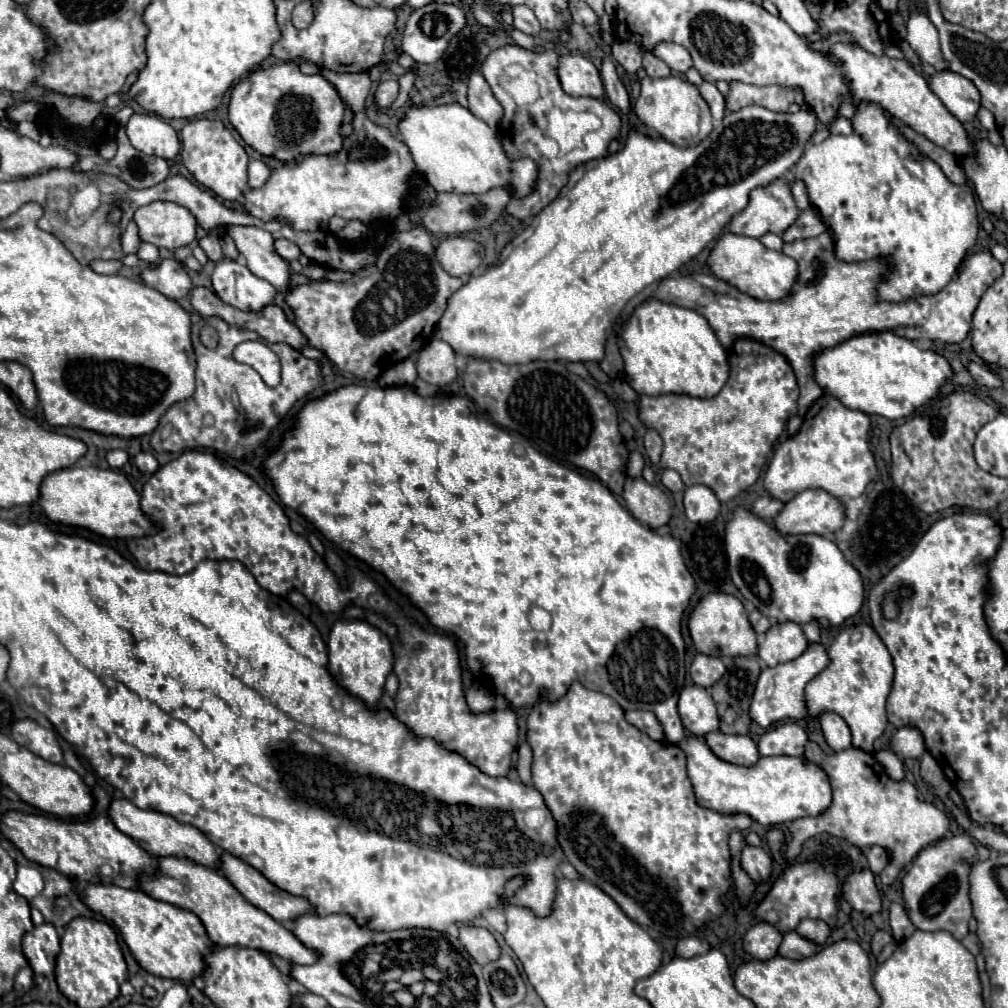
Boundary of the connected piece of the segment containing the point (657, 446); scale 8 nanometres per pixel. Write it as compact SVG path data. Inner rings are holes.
M654 430L646 432L646 436L644 436L644 448L646 448L648 460L652 464L658 464L660 456L662 456L662 438Z

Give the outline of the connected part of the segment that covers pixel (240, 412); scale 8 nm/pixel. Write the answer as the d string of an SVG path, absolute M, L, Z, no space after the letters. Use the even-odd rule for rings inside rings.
M202 318L202 324L200 322L192 324L192 344L196 352L196 392L188 400L172 404L162 416L160 426L150 436L150 446L156 452L180 452L184 448L214 448L214 450L228 452L234 458L244 458L256 446L268 440L270 430L280 424L286 412L302 396L306 396L310 390L322 384L322 378L318 376L320 368L316 360L304 358L292 346L264 342L282 362L280 384L274 388L268 388L254 368L234 360L232 356L234 340L236 344L240 344L244 340L262 340L262 338L250 330L236 330L234 326L228 326L220 318ZM204 324L212 324L218 330L220 344L216 350L204 348L198 340L198 330ZM206 414L214 416L212 426L202 424L202 418Z

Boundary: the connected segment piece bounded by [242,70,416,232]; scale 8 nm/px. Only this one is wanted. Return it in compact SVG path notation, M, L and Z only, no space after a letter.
M320 70L320 74L338 90L340 98L354 112L352 134L344 138L344 148L330 156L306 156L300 164L276 168L260 190L244 192L244 212L268 222L278 220L294 230L328 230L328 220L336 214L344 220L360 220L366 226L376 222L400 220L406 198L412 190L410 178L416 174L416 164L408 146L368 120L366 98L370 94L370 78L366 72L340 74Z

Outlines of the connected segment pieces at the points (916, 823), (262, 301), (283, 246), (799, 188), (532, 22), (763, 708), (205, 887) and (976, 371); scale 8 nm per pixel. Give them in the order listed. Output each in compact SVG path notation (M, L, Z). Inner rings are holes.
M808 742L806 754L810 762L818 762L832 784L832 806L816 816L816 818L798 818L790 822L790 834L792 842L786 848L788 862L794 862L800 854L802 844L812 838L814 834L828 832L836 838L846 840L852 846L884 846L890 852L890 864L882 872L882 884L892 884L900 870L924 848L932 842L940 840L948 832L948 818L942 810L938 810L934 804L920 802L916 796L916 788L902 780L896 782L888 778L880 762L876 758L860 748L848 748L842 752L836 752L832 756L826 756L818 744Z
M220 260L210 276L218 298L238 310L256 312L272 304L276 288L264 278L254 276L246 266L234 260Z
M284 238L276 240L276 242L274 242L274 248L276 248L276 252L280 254L280 258L284 258L286 262L292 262L292 260L296 260L296 258L300 256L300 248L298 248L296 244L284 240Z
M796 180L796 182L792 184L792 196L794 196L794 200L796 200L798 210L806 210L806 208L810 206L810 202L808 202L808 194L806 194L806 190L804 190L804 182Z
M514 6L512 14L514 14L514 28L516 30L522 30L524 34L530 34L530 36L540 34L540 30L542 30L540 22L528 6Z
M812 644L808 646L808 650L786 664L778 664L774 668L766 668L762 670L758 682L756 682L756 690L752 696L752 704L750 704L750 720L756 722L762 728L768 728L774 722L780 720L800 720L806 718L806 706L804 706L804 686L824 668L828 666L828 656L822 644Z
M158 858L160 870L154 876L142 876L140 886L146 894L150 894L156 900L174 904L178 908L194 912L202 924L206 926L206 932L210 940L216 946L240 946L240 948L254 948L262 952L276 954L290 964L314 964L320 954L308 946L304 946L292 930L288 930L284 924L276 922L272 916L268 916L264 910L252 906L246 902L246 898L232 886L232 882L216 874L216 870L210 870L206 866L194 864L184 858Z
M970 362L968 372L972 374L972 378L974 378L978 384L984 384L984 386L988 386L988 388L1002 388L1002 380L1000 380L996 374L992 374L992 372L990 372L986 366L982 366L982 364Z

